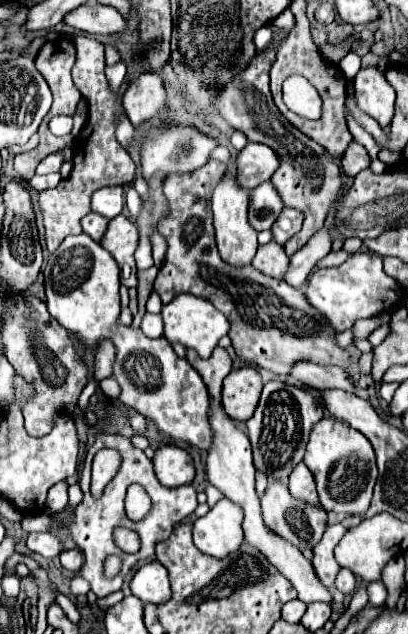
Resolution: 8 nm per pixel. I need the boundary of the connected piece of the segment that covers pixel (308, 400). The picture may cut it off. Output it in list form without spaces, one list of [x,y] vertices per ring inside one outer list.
[[[266,382],[254,416],[246,430],[254,450],[254,466],[272,480],[286,480],[292,468],[302,460],[310,428],[324,416],[324,406],[310,392],[284,382]]]

